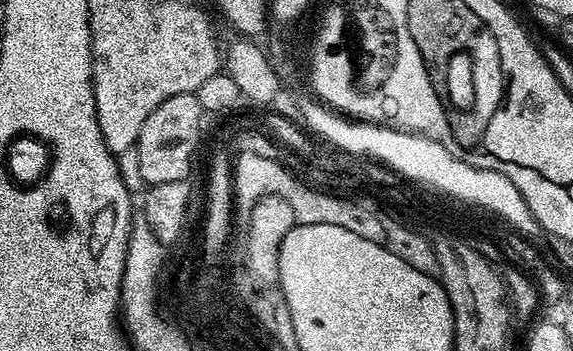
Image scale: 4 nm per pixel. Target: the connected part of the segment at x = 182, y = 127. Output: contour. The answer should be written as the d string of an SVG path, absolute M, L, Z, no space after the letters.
M195 94L170 96L170 100L162 100L162 104L158 104L158 108L146 116L146 124L142 124L135 146L141 176L149 187L168 184L170 178L177 178L180 174L189 176L193 173L192 157L200 146L200 118L204 117L205 112Z

